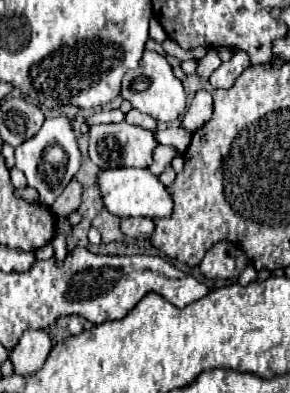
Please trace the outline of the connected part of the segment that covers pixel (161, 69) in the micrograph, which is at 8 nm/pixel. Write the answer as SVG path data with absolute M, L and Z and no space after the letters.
M144 51L142 61L136 69L130 69L122 79L122 97L132 103L134 109L154 117L158 123L170 123L178 119L186 109L186 93L182 81L174 77L170 63L164 55L154 51Z

